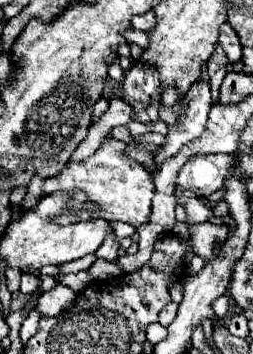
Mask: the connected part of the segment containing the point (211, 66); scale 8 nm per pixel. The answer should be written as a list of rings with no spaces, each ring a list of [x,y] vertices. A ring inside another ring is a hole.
[[[217,45],[215,47],[215,53],[211,55],[209,63],[207,63],[207,73],[209,73],[209,85],[211,85],[211,99],[213,99],[213,105],[219,103],[219,87],[221,87],[221,81],[225,79],[227,75],[227,59],[225,59],[225,51]]]

